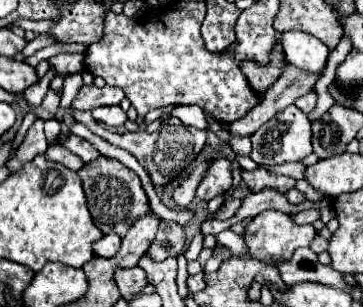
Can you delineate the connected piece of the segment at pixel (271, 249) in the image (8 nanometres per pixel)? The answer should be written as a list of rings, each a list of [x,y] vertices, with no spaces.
[[[267,210],[267,212],[261,212],[255,218],[251,218],[249,224],[245,226],[245,230],[241,232],[241,238],[245,240],[245,246],[247,246],[247,252],[241,258],[255,258],[269,266],[279,266],[281,262],[289,260],[297,248],[309,246],[311,240],[315,238],[315,234],[317,232],[313,230],[313,226],[297,226],[297,224],[293,224],[289,214],[283,214],[277,210]]]

